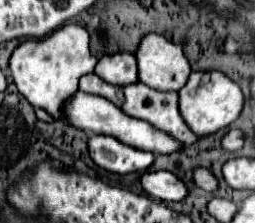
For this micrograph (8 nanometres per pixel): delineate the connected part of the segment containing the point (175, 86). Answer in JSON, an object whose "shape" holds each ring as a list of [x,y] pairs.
{"shape":[[[146,34],[134,52],[138,80],[156,90],[180,90],[190,74],[188,58],[182,48],[160,34]]]}

